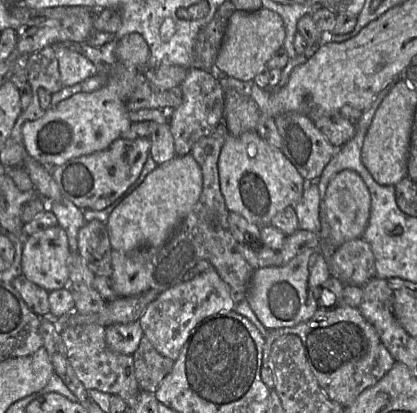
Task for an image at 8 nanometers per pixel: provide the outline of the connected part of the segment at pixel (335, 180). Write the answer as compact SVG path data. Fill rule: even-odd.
M342 170L332 177L325 191L327 244L332 249L339 248L343 243L362 238L370 217L370 192L358 173L353 170Z

